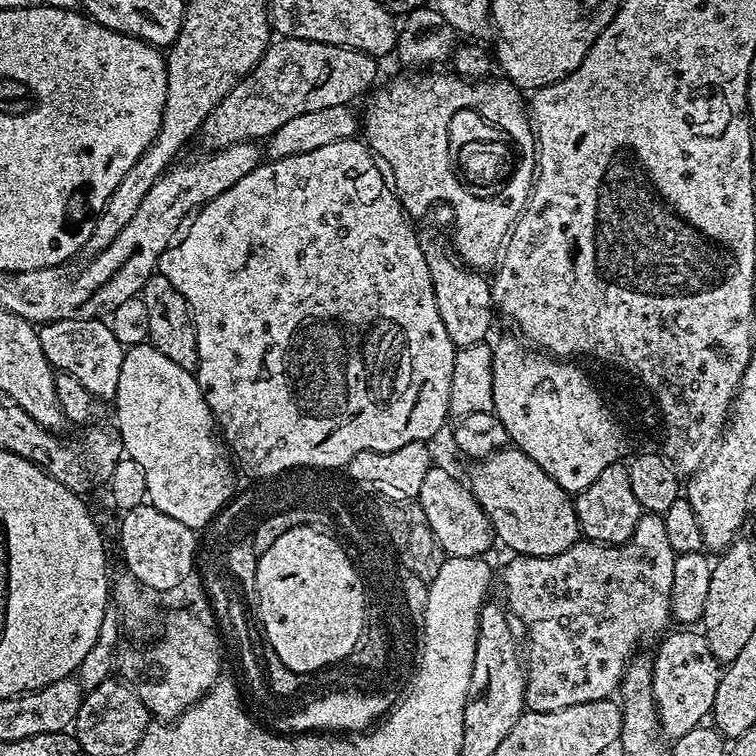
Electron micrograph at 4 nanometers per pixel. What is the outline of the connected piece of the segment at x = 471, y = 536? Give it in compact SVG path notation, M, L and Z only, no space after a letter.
M433 466L422 482L418 502L426 514L426 522L430 522L430 530L434 530L434 538L442 546L448 556L470 558L484 556L487 548L494 544L494 533L490 518L482 510L482 506L474 498L472 489L463 479L451 476L446 469Z

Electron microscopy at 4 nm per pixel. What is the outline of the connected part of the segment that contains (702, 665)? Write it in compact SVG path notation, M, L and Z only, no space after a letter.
M669 631L655 645L652 662L652 685L656 713L660 715L660 731L672 742L682 738L682 734L690 734L690 730L701 727L709 719L722 671L720 661L710 654L710 646L699 631L676 631L680 632Z

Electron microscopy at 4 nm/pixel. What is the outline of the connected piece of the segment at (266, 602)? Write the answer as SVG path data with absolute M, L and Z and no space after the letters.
M298 526L294 530L286 530L286 534L282 534L282 538L278 538L278 542L274 542L274 546L270 546L270 550L266 550L261 560L257 564L257 588L256 588L256 607L259 609L258 622L264 627L264 636L266 644L274 648L275 653L282 662L290 668L291 671L312 674L319 668L324 668L327 664L336 664L339 660L347 661L351 652L354 650L354 642L359 640L361 632L364 631L365 606L363 604L364 589L360 583L360 573L357 565L350 557L344 553L344 548L335 540L334 537L322 528L311 528L310 526Z

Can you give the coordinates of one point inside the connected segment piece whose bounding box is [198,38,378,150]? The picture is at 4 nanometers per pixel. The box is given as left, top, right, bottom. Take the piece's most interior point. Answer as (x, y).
(294, 76)

